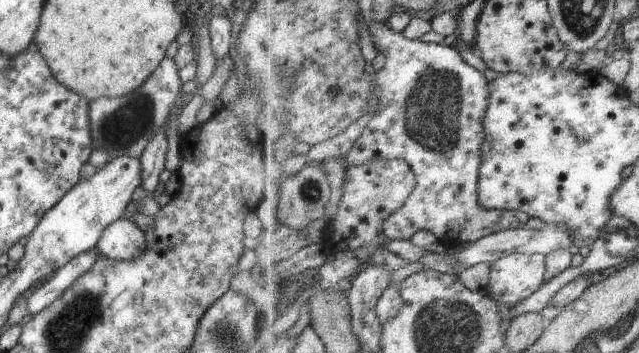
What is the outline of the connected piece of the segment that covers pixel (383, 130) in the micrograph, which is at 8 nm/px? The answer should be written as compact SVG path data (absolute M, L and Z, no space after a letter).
M374 20L370 31L377 41L378 50L386 58L385 66L375 75L376 84L382 90L382 97L374 108L375 118L353 143L346 155L347 161L350 167L379 159L404 159L412 167L417 178L417 185L411 198L384 223L385 235L390 240L411 241L416 233L427 230L434 233L439 242L454 246L474 244L500 231L526 228L530 217L522 211L486 210L479 205L479 174L486 140L484 119L491 99L488 79L459 57L460 49L457 46L411 40L390 26Z

